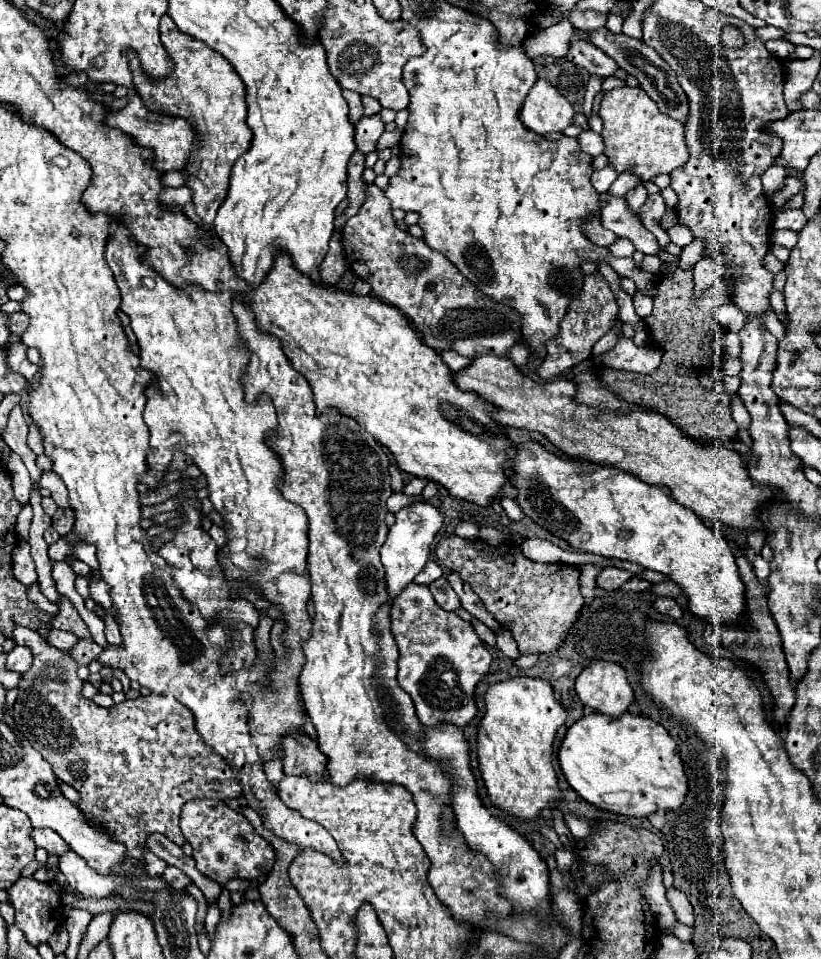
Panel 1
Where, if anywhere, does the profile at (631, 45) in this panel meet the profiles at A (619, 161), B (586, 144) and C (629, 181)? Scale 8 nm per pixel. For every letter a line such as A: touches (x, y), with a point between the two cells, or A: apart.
A: touches (659, 108)
B: apart
C: apart

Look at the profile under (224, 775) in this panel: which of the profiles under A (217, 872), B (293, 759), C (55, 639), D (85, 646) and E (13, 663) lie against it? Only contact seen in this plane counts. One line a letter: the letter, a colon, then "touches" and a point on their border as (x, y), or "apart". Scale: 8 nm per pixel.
A: touches (189, 801)
B: apart
C: touches (53, 646)
D: touches (73, 660)
E: touches (30, 653)

